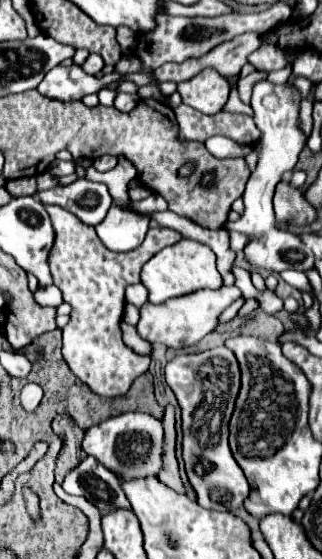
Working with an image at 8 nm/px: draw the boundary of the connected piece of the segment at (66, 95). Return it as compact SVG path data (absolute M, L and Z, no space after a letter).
M56 66L52 68L46 78L40 82L38 92L46 98L70 102L70 100L82 100L88 94L96 94L102 88L108 88L114 82L120 82L124 76L118 72L106 74L104 78L88 76L80 66Z

